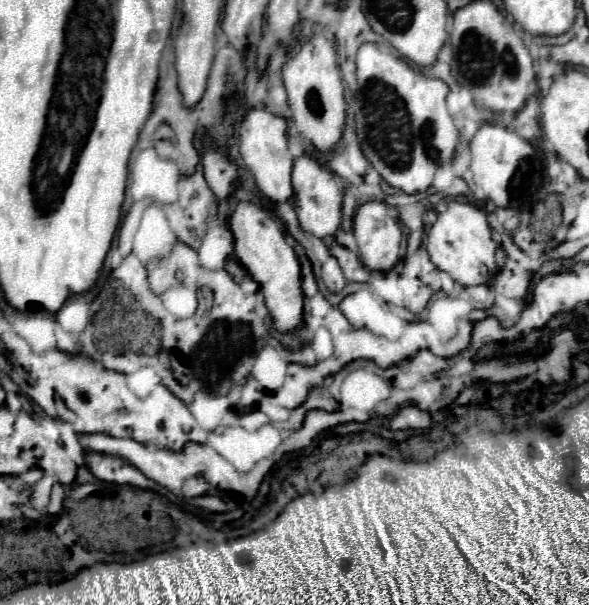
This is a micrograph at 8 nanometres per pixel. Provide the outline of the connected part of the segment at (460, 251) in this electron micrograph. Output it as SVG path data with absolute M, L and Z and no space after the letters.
M450 202L448 208L438 214L426 236L426 252L430 254L430 260L438 270L446 272L462 286L486 284L496 274L494 250L496 244L490 238L486 214L469 202Z

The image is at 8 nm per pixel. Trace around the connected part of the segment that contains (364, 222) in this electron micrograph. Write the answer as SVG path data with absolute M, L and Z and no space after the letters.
M368 200L368 202L364 202L364 204L360 204L356 208L356 214L354 214L354 238L356 238L358 250L360 250L360 260L370 270L386 272L400 260L402 232L400 232L400 226L398 226L396 218L392 218L388 214L388 206L382 200Z

